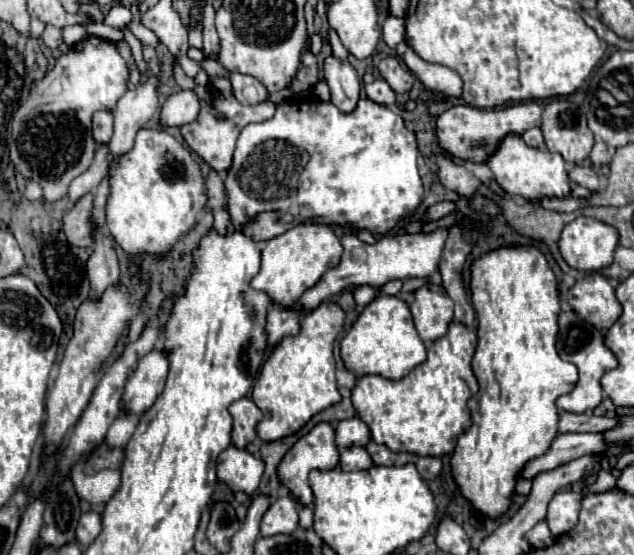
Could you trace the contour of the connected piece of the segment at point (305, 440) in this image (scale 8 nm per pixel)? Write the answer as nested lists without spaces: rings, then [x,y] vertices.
[[[319,422],[309,434],[305,434],[303,438],[299,438],[291,448],[289,452],[283,456],[279,468],[277,468],[277,474],[279,474],[279,480],[283,486],[289,488],[291,496],[303,504],[303,506],[309,506],[313,502],[313,492],[307,484],[307,474],[311,470],[331,470],[339,464],[339,450],[335,446],[335,430],[327,424],[327,422]]]

